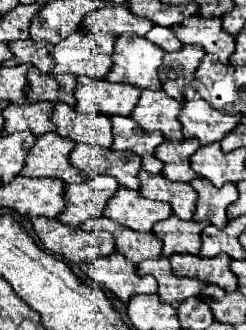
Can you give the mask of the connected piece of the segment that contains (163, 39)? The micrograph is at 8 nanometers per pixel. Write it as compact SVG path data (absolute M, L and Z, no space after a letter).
M155 25L145 37L147 37L151 43L163 47L163 51L179 51L179 49L181 49L181 41L175 37L173 29L169 29L169 27L159 27L159 25Z

